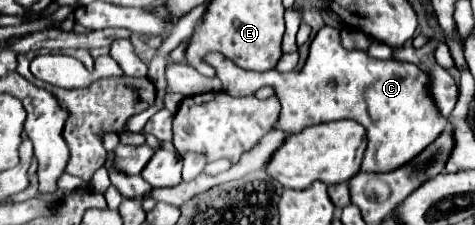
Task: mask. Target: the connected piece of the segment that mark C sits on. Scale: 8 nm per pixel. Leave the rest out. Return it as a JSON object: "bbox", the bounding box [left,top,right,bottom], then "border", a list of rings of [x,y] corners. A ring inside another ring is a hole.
{"bbox":[167,26,447,172],"border":[[[323,26],[311,42],[309,58],[301,72],[247,72],[233,62],[213,54],[215,76],[205,78],[187,62],[169,62],[167,92],[175,90],[183,96],[193,96],[211,90],[223,90],[227,94],[251,96],[261,86],[273,86],[281,100],[281,116],[275,128],[287,134],[299,132],[305,126],[349,118],[361,122],[367,128],[369,146],[361,164],[363,172],[391,172],[419,156],[447,126],[445,118],[439,118],[435,104],[427,98],[427,76],[411,62],[401,60],[377,60],[365,50],[345,50],[339,42],[339,28]]]}

